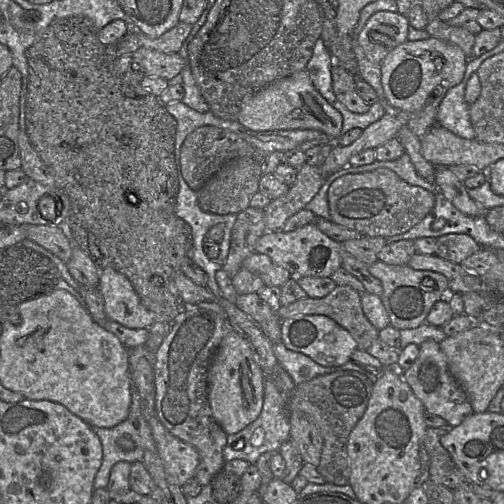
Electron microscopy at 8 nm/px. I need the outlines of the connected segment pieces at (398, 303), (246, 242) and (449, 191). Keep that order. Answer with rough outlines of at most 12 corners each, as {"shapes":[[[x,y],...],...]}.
{"shapes":[[[368,265],[382,284],[390,325],[426,322],[448,295],[444,275],[389,265]],[[263,210],[236,216],[221,269],[233,278],[266,231]],[[435,166],[435,184],[458,210],[484,216],[463,182],[445,166]]]}

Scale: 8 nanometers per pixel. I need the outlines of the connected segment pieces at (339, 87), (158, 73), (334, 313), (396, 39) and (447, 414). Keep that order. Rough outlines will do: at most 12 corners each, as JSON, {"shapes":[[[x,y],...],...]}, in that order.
{"shapes":[[[334,63],[332,88],[336,99],[357,114],[367,104],[355,89],[354,76]],[[139,47],[133,61],[148,77],[171,80],[183,69],[178,53]],[[336,285],[325,297],[305,297],[276,312],[280,320],[325,315],[363,351],[379,338],[361,294]],[[378,11],[358,43],[370,62],[381,64],[408,40],[407,17]],[[426,340],[403,378],[451,427],[474,413],[440,343]]]}

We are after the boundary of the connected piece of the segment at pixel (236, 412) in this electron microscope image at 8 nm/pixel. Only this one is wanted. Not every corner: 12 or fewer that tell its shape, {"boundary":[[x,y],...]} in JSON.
{"boundary":[[223,337],[208,400],[227,435],[258,418],[264,379],[247,341]]}

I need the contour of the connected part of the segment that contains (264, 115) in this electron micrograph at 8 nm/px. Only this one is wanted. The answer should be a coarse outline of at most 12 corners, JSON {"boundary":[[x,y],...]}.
{"boundary":[[305,68],[249,96],[255,131],[314,129],[337,139],[343,118]]}

